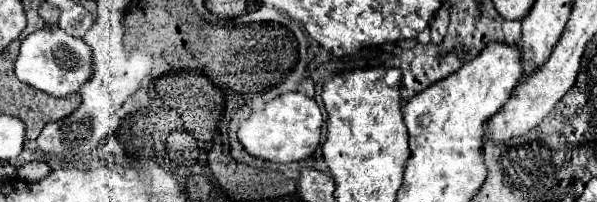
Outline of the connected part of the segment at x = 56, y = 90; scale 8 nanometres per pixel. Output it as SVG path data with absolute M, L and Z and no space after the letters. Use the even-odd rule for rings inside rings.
M45 25L42 30L30 34L22 42L16 60L18 80L52 96L68 96L78 92L80 86L92 78L92 70L92 50L86 44L78 44L78 38L66 34L57 25Z

